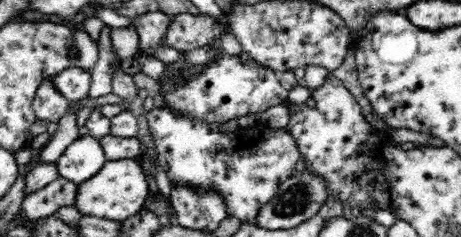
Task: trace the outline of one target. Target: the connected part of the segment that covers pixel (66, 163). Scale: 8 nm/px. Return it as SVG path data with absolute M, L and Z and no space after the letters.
M90 135L76 139L55 162L59 176L83 183L91 179L107 161L101 142Z

